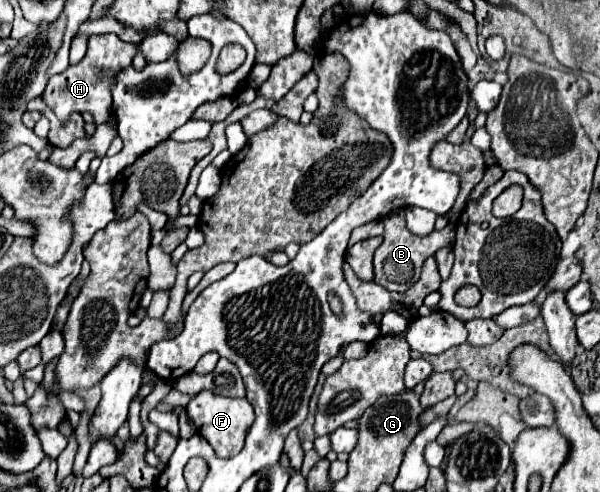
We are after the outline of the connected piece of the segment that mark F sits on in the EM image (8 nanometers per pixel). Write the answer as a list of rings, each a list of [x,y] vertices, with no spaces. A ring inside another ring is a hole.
[[[202,390],[200,394],[196,394],[188,402],[186,412],[188,412],[190,420],[196,426],[196,432],[202,434],[210,442],[210,446],[216,452],[216,456],[220,456],[220,458],[236,456],[242,450],[244,438],[246,438],[246,430],[254,422],[252,404],[246,398],[242,398],[242,400],[240,398],[226,398],[226,396],[214,394],[212,390]]]

